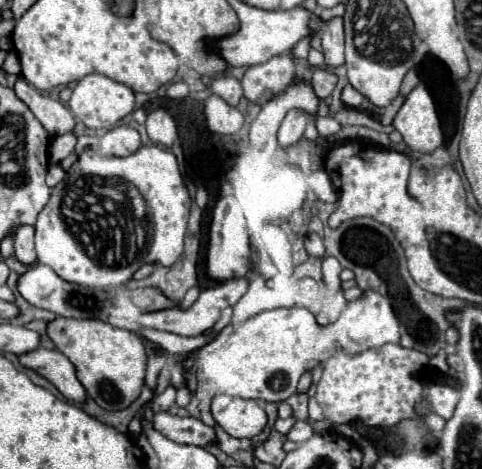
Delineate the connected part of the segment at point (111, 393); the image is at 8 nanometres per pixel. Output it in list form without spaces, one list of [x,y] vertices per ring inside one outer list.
[[[56,318],[48,322],[48,336],[76,366],[78,380],[86,388],[88,396],[104,410],[124,410],[140,396],[148,362],[146,346],[140,336],[114,328],[108,322],[76,318]]]

